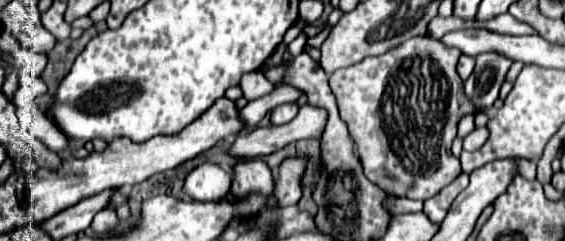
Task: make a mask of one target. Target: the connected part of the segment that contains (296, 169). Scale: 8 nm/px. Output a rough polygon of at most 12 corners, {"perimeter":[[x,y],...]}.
{"perimeter":[[306,160],[282,162],[274,196],[282,208],[298,204]]}

